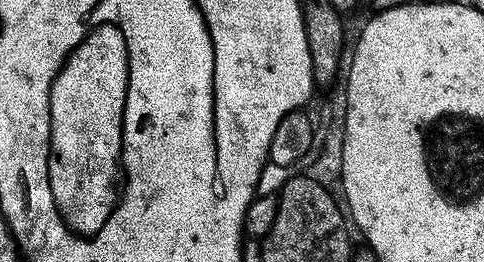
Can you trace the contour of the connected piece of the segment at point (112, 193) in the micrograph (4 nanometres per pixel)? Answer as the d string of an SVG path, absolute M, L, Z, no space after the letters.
M103 24L92 31L83 39L85 40L77 49L71 51L69 58L59 75L56 76L55 84L51 90L51 152L52 156L48 161L50 170L51 193L54 194L55 204L64 216L68 227L77 235L96 236L106 226L116 205L119 204L120 189L122 186L123 154L124 154L124 118L126 110L126 98L129 94L129 46L126 44L126 36L120 27L113 24Z

